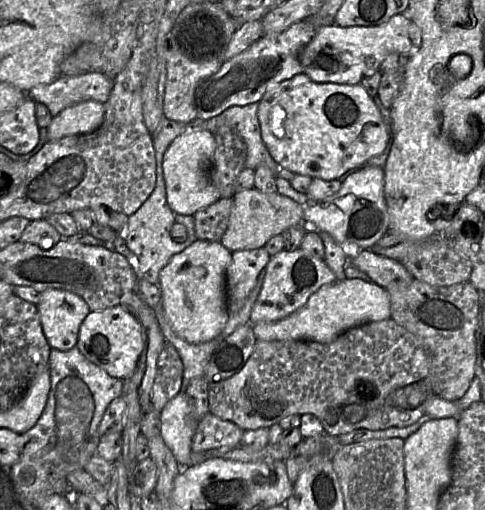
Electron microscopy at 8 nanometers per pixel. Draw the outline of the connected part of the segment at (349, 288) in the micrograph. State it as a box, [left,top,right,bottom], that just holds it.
[252,279,391,343]

